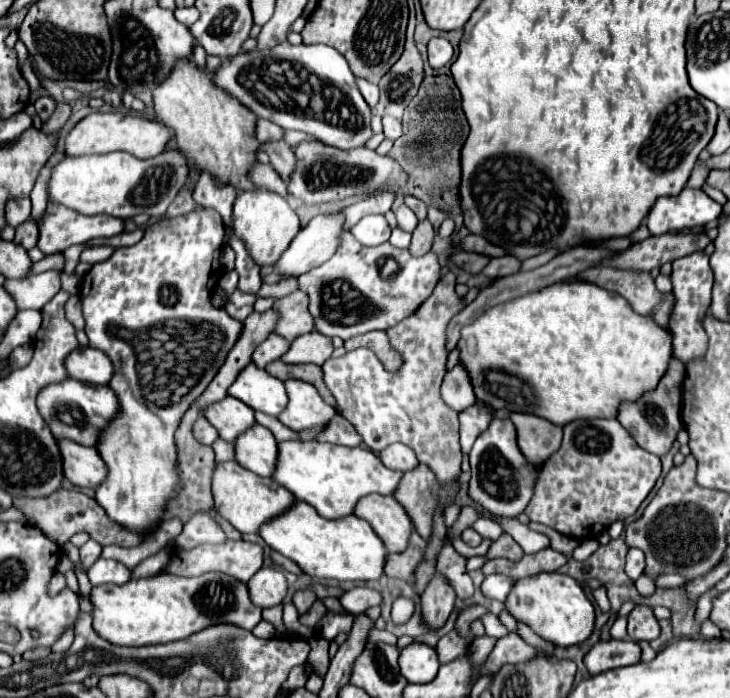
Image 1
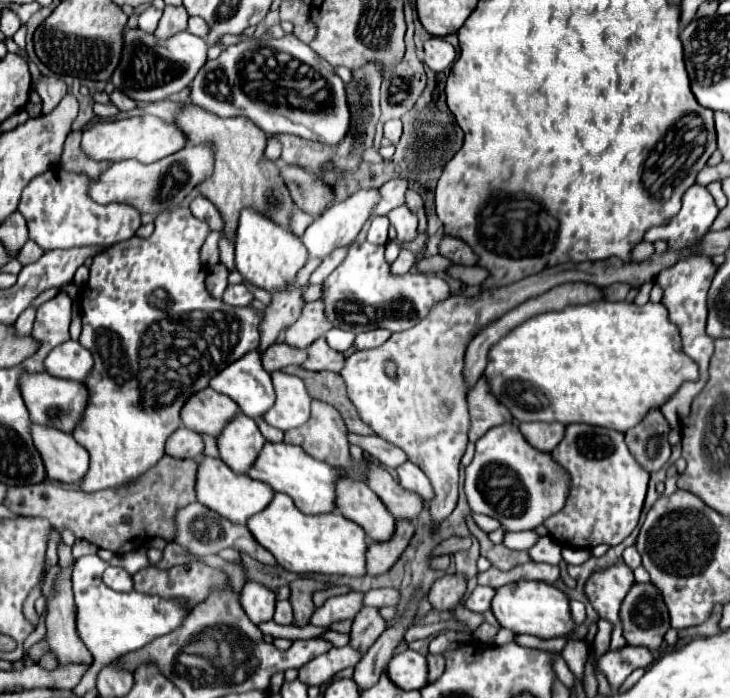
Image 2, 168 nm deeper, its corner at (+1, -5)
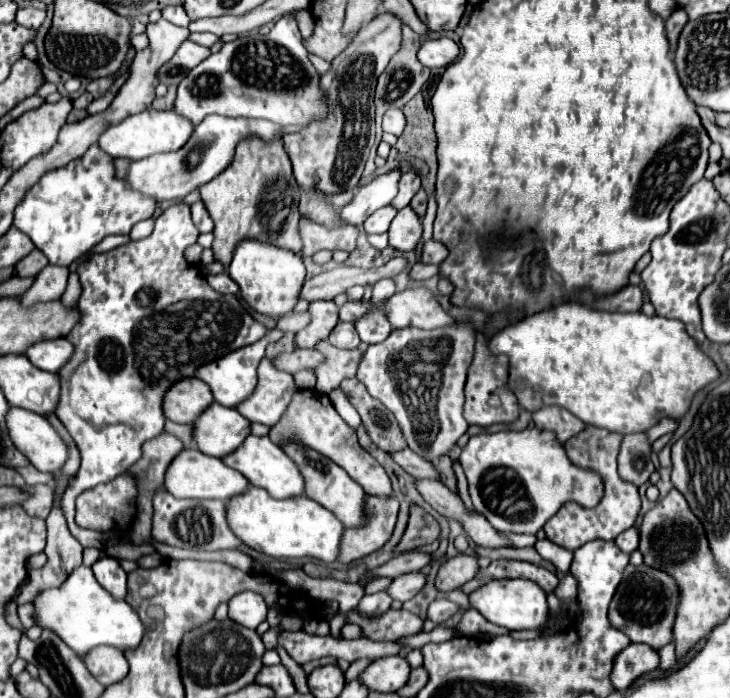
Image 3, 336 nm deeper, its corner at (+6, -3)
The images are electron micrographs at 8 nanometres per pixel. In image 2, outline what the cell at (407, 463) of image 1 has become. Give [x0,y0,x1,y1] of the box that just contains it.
[397,462,433,504]

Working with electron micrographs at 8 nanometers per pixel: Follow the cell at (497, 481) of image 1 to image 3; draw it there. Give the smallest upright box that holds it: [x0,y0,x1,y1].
[460,428,602,534]

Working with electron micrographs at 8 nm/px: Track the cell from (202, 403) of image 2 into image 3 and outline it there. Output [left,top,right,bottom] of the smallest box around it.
[164,378,214,424]

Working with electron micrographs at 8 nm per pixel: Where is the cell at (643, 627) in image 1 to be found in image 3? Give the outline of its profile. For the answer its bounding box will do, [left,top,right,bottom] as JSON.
[608,564,678,650]

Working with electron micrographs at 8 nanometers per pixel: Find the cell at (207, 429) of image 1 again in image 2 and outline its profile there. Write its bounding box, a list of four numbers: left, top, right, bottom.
[165,428,203,458]

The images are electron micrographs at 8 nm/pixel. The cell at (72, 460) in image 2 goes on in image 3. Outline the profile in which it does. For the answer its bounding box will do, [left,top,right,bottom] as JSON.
[6,408,70,474]

